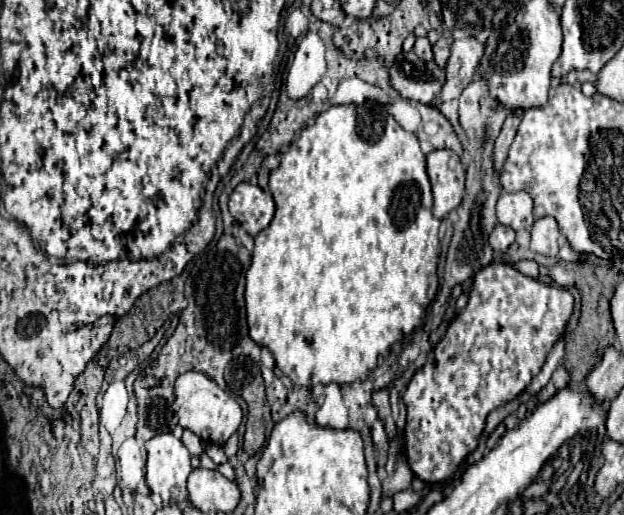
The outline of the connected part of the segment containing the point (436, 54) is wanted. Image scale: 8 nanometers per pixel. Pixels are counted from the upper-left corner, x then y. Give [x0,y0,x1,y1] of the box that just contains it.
[433,36,449,66]

